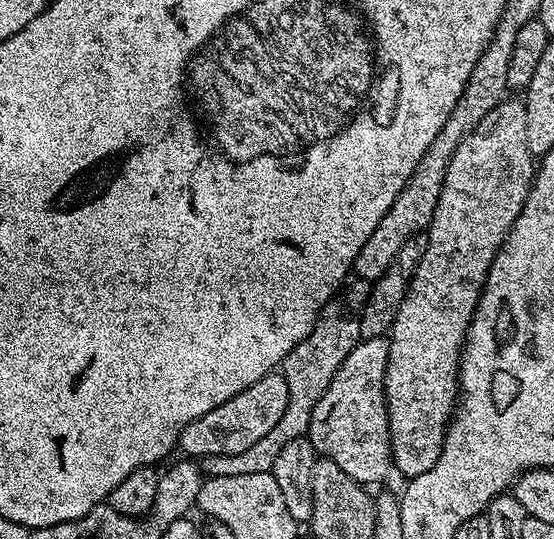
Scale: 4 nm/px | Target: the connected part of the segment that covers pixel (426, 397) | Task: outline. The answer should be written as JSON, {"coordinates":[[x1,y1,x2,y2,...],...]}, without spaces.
{"coordinates":[[516,96,505,97,466,135,462,144,450,156,450,168,446,168,446,180,438,196,438,208,434,208,432,225,428,227,428,247,408,285,398,316,394,316,392,329,388,331,388,363,384,395,390,424,392,465,395,473,405,474,411,480,430,472,442,452,444,433,458,401,460,388,460,352,464,349,464,337,476,311,480,292,488,281,488,269,500,246,506,240,514,220,524,207,526,196,532,187,534,156,526,148,526,112,523,101]]}

